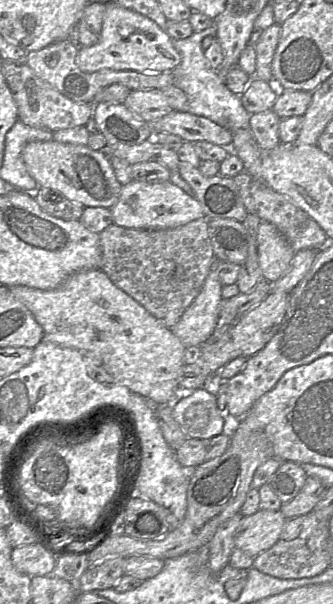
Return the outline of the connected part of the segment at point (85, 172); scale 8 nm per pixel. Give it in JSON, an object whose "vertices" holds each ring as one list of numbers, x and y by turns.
{"vertices":[[54,140,34,141,26,144,22,151,22,159,28,173,39,187,56,190,82,207,110,209,119,200,123,185,116,179,109,158,102,150]]}

